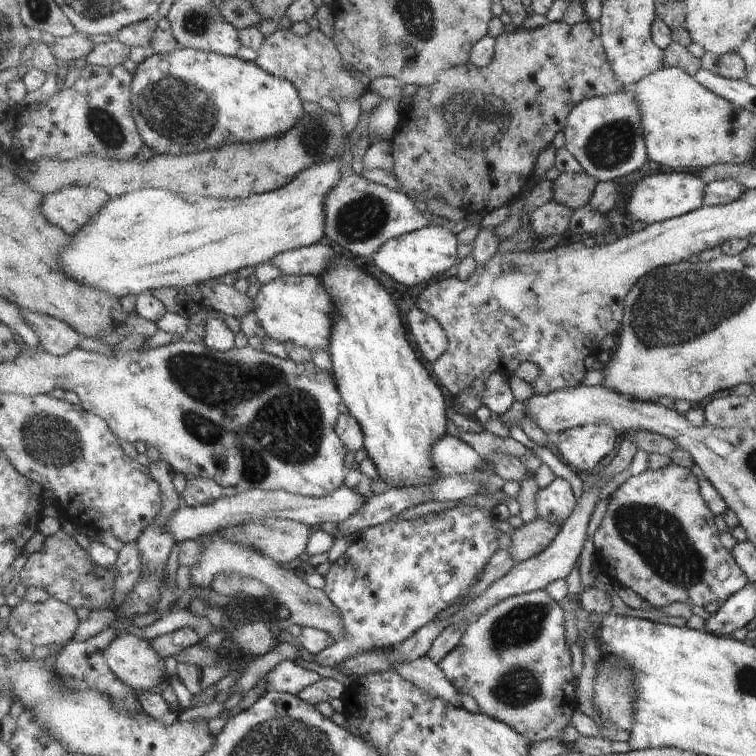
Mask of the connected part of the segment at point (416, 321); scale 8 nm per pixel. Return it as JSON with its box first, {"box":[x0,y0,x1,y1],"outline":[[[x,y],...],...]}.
{"box":[406,304,448,363],"outline":[[[416,304],[415,308],[407,310],[406,321],[416,346],[425,360],[436,363],[447,352],[448,333],[435,318],[427,316]]]}

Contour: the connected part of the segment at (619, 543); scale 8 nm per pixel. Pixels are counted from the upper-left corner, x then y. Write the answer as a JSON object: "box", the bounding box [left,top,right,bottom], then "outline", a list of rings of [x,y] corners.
{"box":[592,465,747,608],"outline":[[[680,465],[649,469],[639,476],[629,477],[608,498],[607,509],[592,535],[599,572],[621,586],[631,588],[636,596],[659,608],[671,602],[683,602],[690,607],[701,608],[709,602],[720,603],[739,592],[747,580],[735,564],[732,553],[719,544],[714,515],[704,503],[699,490],[689,469]]]}

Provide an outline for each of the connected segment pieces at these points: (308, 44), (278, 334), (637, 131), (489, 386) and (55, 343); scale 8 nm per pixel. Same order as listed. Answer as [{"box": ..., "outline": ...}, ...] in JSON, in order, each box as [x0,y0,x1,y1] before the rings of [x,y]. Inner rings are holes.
[{"box":[256,28,368,104],"outline":[[[279,28],[272,35],[267,35],[265,44],[258,50],[256,63],[273,76],[281,77],[289,80],[299,89],[301,98],[309,102],[319,104],[323,96],[329,98],[351,98],[351,100],[359,100],[361,95],[366,92],[368,86],[363,86],[361,80],[353,78],[353,74],[343,66],[343,57],[332,38],[327,38],[319,29],[311,30],[307,36],[297,36],[292,29]]]},{"box":[254,275,337,353],"outline":[[[285,275],[283,278],[277,278],[269,284],[260,286],[256,297],[254,298],[254,313],[261,321],[261,324],[267,331],[267,338],[277,342],[292,342],[294,345],[308,348],[313,353],[317,350],[329,351],[329,346],[333,344],[333,324],[336,323],[337,304],[325,284],[321,284],[321,278],[315,275]]]},{"box":[563,87,651,182],"outline":[[[632,87],[617,94],[585,99],[577,104],[568,116],[563,134],[569,152],[599,182],[617,181],[643,168],[643,165],[651,164],[640,105]]]},{"box":[481,374,515,416],"outline":[[[494,374],[485,383],[481,393],[481,405],[488,408],[493,416],[503,416],[515,404],[509,379],[502,374]]]},{"box":[21,308,83,356],"outline":[[[21,308],[23,318],[29,322],[29,326],[37,332],[39,336],[40,347],[47,352],[51,352],[57,356],[65,356],[71,351],[77,349],[79,342],[82,342],[83,335],[79,334],[75,328],[71,328],[68,322],[61,322],[57,318],[37,314],[33,310]]]}]

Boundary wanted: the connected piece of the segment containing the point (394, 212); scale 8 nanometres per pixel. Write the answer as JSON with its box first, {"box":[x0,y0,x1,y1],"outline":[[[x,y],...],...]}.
{"box":[325,154,439,256],"outline":[[[349,154],[343,157],[341,182],[325,196],[325,241],[335,242],[355,256],[374,256],[390,240],[439,221],[429,210],[419,211],[407,194],[355,174]]]}

